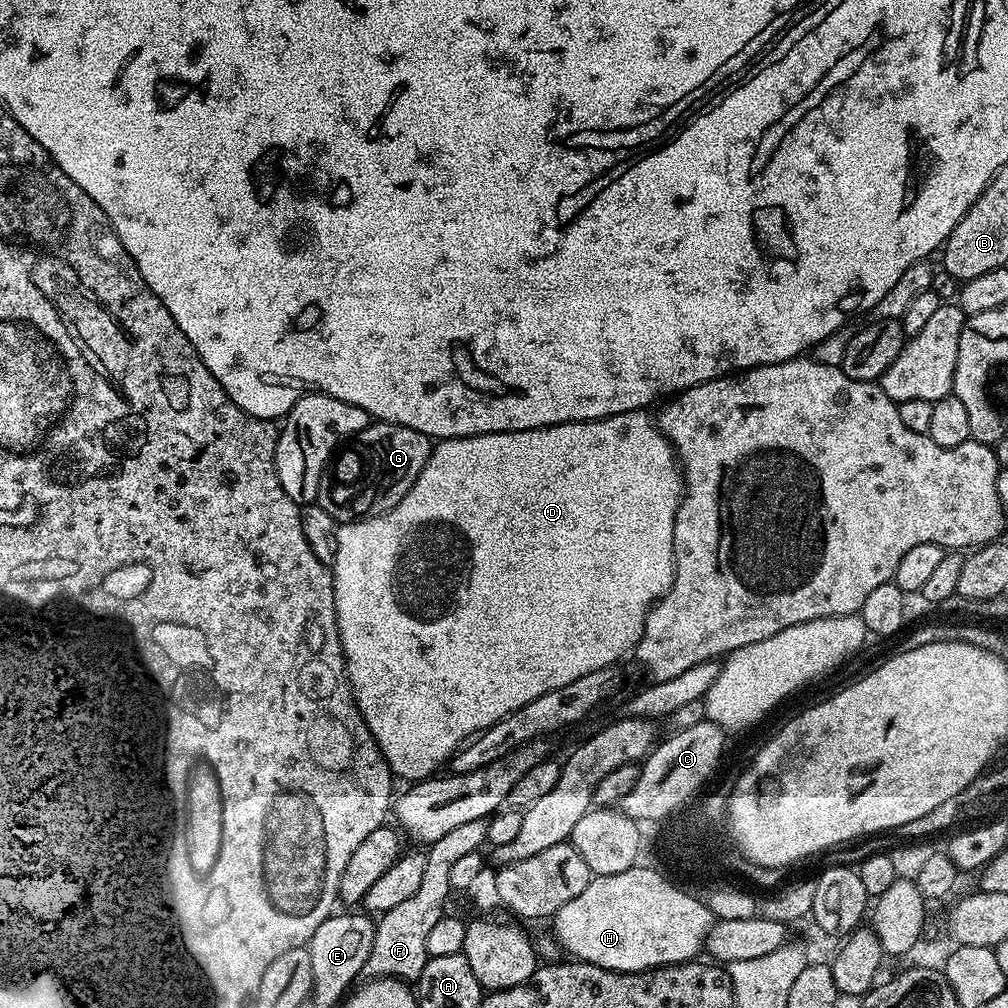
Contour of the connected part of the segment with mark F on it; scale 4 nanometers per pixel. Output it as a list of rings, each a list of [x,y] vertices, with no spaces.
[[[488,820],[462,822],[454,826],[454,830],[446,830],[442,838],[427,845],[424,857],[426,870],[422,873],[422,883],[414,898],[406,898],[399,906],[379,913],[375,921],[374,942],[370,946],[370,958],[366,958],[366,966],[362,966],[360,976],[365,981],[370,980],[403,980],[405,982],[419,981],[426,962],[430,959],[426,950],[426,938],[430,930],[438,922],[438,918],[446,915],[444,906],[448,895],[453,891],[450,886],[450,869],[458,858],[465,854],[474,854],[485,847],[488,839]]]

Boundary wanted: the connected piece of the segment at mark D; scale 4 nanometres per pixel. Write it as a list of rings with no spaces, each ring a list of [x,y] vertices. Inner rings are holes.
[[[647,411],[623,412],[607,416],[601,420],[579,420],[573,424],[547,424],[545,428],[531,428],[530,430],[518,430],[517,432],[491,432],[481,436],[463,436],[453,440],[439,441],[433,447],[430,458],[426,466],[422,466],[422,474],[410,486],[410,490],[389,510],[377,516],[367,515],[363,518],[349,519],[347,524],[337,527],[338,534],[338,554],[336,561],[330,566],[332,574],[332,585],[334,586],[334,606],[336,607],[336,625],[340,635],[340,645],[344,651],[344,666],[348,670],[348,684],[352,688],[352,697],[356,699],[356,705],[360,708],[362,718],[370,730],[370,734],[376,739],[377,746],[382,750],[389,768],[397,777],[400,776],[404,782],[419,782],[431,777],[437,771],[439,764],[447,765],[452,759],[452,753],[465,743],[469,738],[482,733],[498,723],[504,716],[510,715],[528,702],[533,702],[547,691],[556,690],[560,686],[569,685],[570,682],[577,681],[584,674],[590,674],[594,670],[611,668],[616,664],[615,660],[629,655],[624,649],[624,644],[629,644],[635,649],[636,643],[642,638],[644,633],[644,623],[648,617],[648,609],[644,600],[655,604],[660,597],[665,596],[668,588],[672,585],[672,575],[676,569],[672,564],[672,543],[674,542],[674,522],[678,514],[680,500],[684,496],[684,478],[680,471],[680,466],[676,458],[676,453],[672,450],[672,444],[660,433],[659,423],[655,419],[648,417]]]

